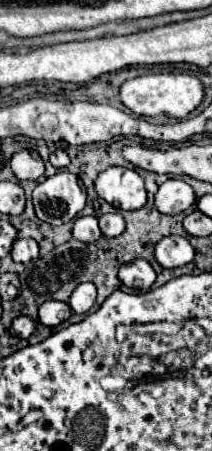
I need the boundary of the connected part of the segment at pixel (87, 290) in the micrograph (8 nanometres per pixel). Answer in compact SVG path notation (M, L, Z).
M83 282L79 284L73 294L71 294L71 300L69 300L69 306L73 312L77 314L85 314L93 304L95 304L95 298L97 298L97 288L95 284L91 282Z

